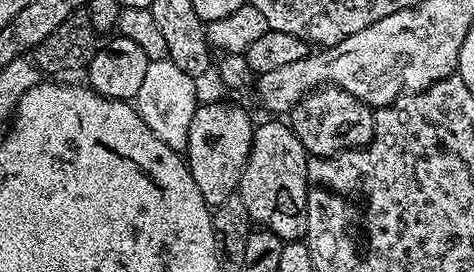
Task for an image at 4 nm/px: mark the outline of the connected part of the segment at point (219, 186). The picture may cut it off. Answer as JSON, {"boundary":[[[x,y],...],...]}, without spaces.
{"boundary":[[[209,103],[198,106],[195,117],[191,117],[189,140],[184,149],[189,172],[203,193],[203,201],[210,209],[223,205],[241,186],[241,174],[251,153],[255,119],[241,107],[229,103]]]}

